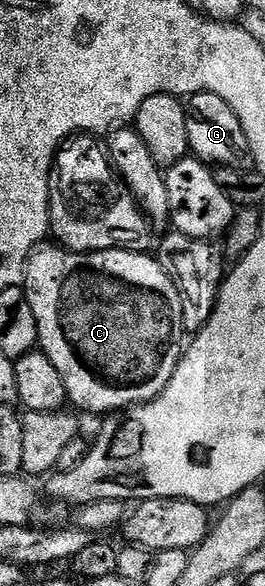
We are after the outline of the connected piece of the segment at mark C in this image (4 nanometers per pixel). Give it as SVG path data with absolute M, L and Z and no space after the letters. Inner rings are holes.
M44 244L27 259L27 276L22 287L29 296L33 316L37 316L38 349L61 372L72 407L110 416L132 406L143 406L159 397L179 367L185 349L181 296L168 267L162 266L158 257L133 250L73 254L58 244Z

